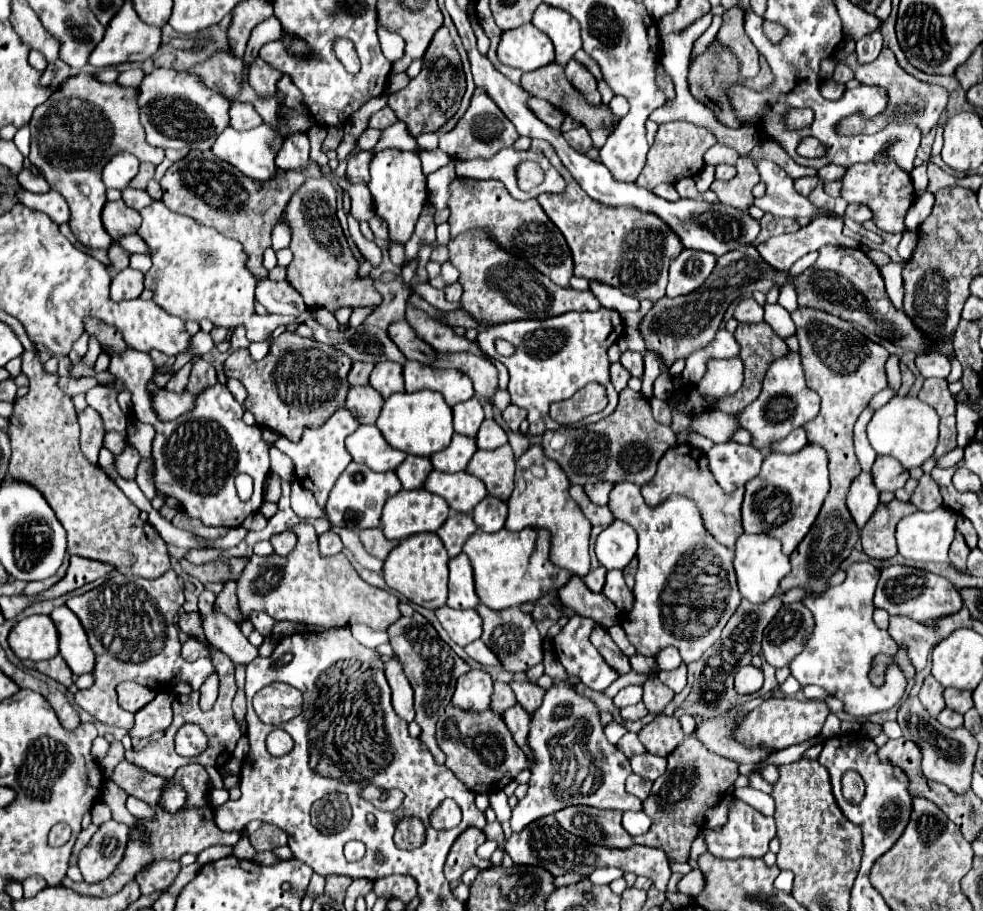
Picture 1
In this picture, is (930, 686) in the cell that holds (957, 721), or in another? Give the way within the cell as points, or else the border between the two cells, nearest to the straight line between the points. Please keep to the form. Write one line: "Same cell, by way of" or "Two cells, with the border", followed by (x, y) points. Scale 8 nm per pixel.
Two cells, with the border (936, 719), (938, 718), (939, 713), (941, 713), (941, 711), (943, 711), (943, 709), (946, 708)

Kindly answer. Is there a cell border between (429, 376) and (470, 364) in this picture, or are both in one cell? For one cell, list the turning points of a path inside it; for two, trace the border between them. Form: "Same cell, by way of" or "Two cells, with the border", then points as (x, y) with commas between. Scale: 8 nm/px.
Two cells, with the border (432, 366), (436, 368), (457, 369), (457, 371), (460, 371), (461, 373), (468, 375), (471, 378), (472, 384), (474, 385), (475, 395)

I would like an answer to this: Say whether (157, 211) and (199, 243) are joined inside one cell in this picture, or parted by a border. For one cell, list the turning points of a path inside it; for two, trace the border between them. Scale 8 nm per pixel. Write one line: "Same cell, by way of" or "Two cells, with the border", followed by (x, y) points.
Same cell, by way of (169, 241)

